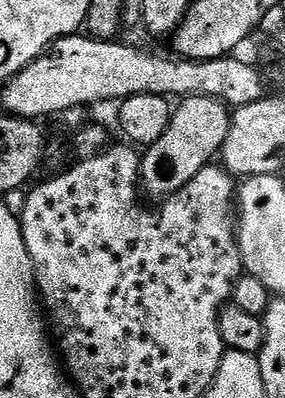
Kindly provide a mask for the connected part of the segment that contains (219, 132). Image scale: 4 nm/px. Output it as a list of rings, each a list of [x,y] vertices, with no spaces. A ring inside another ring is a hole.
[[[185,97],[175,106],[172,122],[166,131],[166,135],[162,135],[162,139],[158,139],[158,143],[147,146],[143,150],[140,159],[140,184],[143,192],[148,193],[157,199],[163,199],[174,195],[182,187],[186,187],[186,183],[190,183],[190,179],[194,179],[194,175],[198,175],[198,171],[202,171],[207,165],[213,164],[221,156],[224,144],[226,143],[226,135],[230,135],[230,127],[232,126],[232,113],[229,106],[217,97]]]

